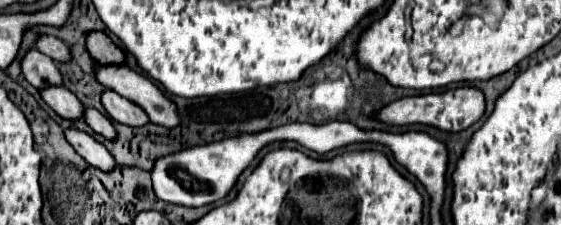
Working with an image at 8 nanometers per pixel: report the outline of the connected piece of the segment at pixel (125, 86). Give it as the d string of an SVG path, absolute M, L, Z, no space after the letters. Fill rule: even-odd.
M98 65L96 77L108 89L140 105L148 113L152 123L162 125L166 129L174 129L180 125L178 107L148 77L128 69L126 65Z

